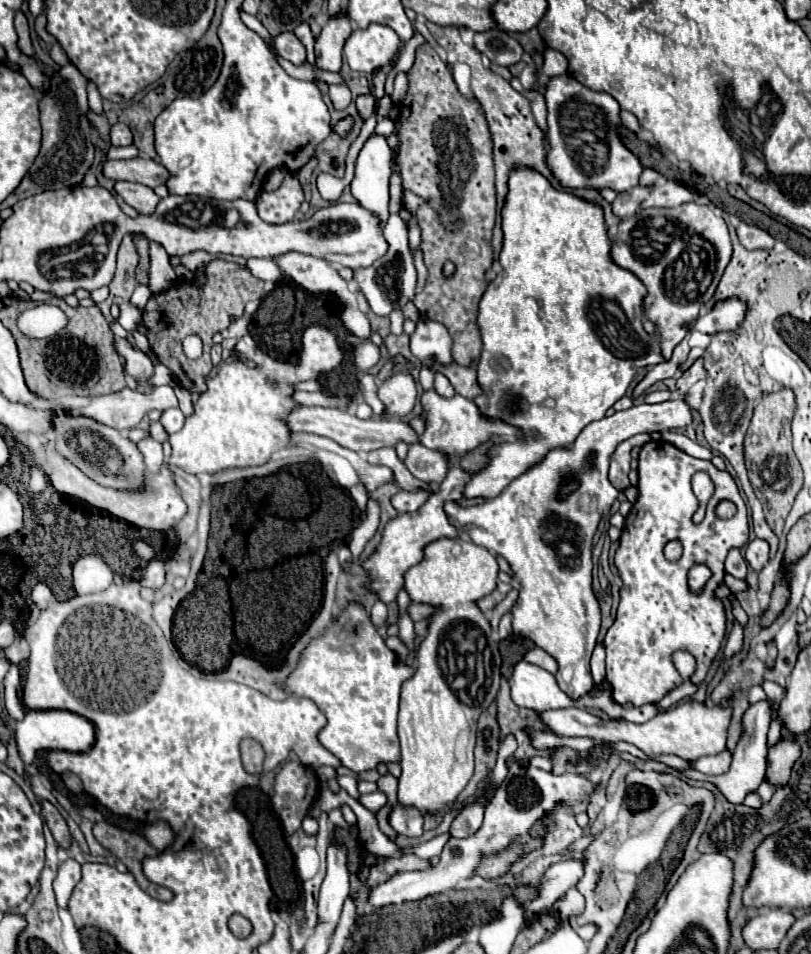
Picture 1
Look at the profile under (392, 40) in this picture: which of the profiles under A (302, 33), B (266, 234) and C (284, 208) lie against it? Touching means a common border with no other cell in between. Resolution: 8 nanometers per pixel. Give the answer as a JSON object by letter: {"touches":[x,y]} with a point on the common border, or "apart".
{"A":"apart","B":"apart","C":"apart"}

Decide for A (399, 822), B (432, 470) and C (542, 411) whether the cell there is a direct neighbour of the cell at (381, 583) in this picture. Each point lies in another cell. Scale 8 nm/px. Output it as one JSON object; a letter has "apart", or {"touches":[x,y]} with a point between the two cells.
{"A":"apart","B":{"touches":[444,478]},"C":{"touches":[464,486]}}

